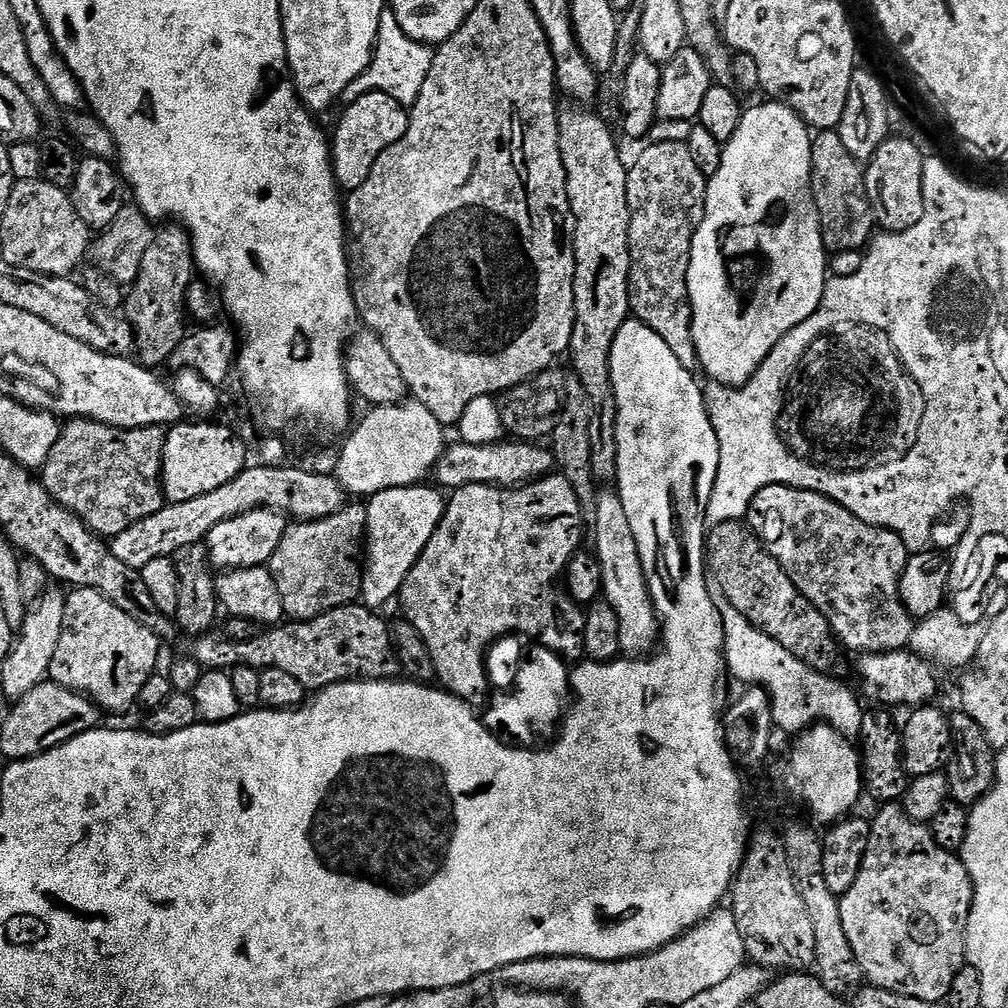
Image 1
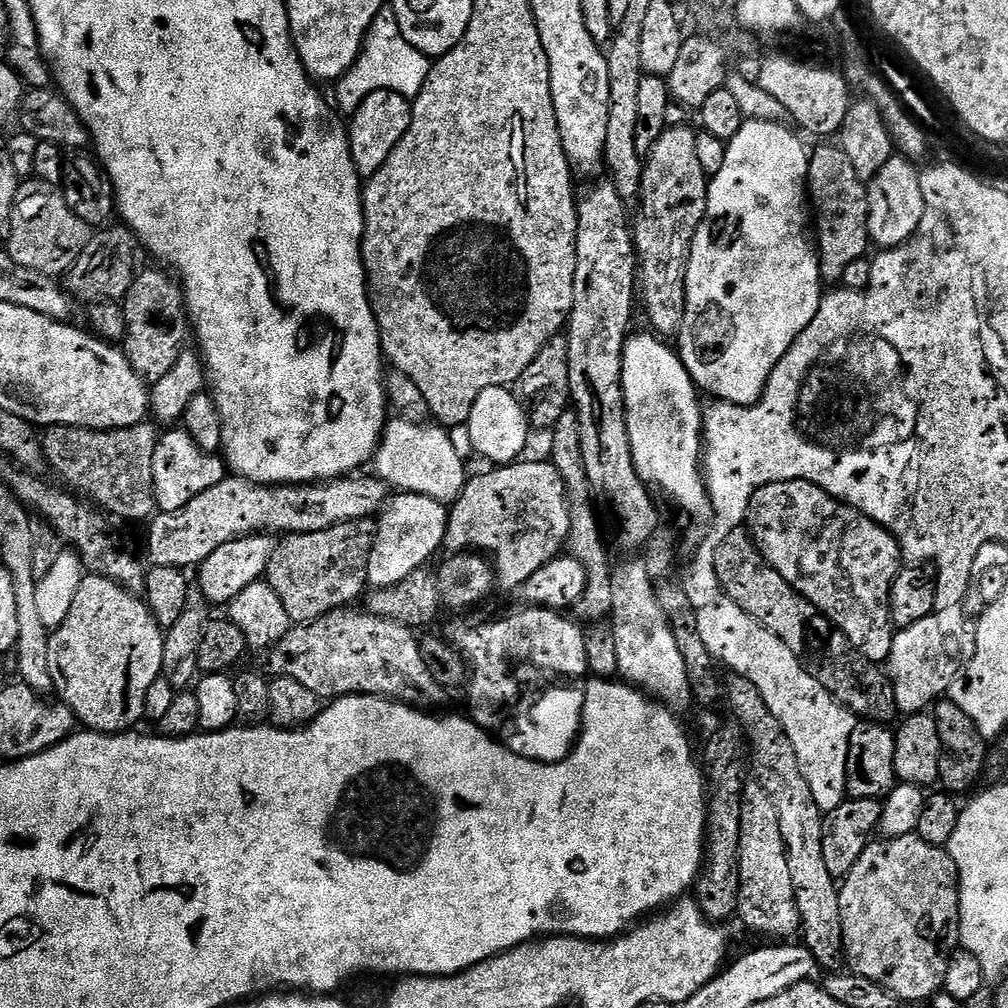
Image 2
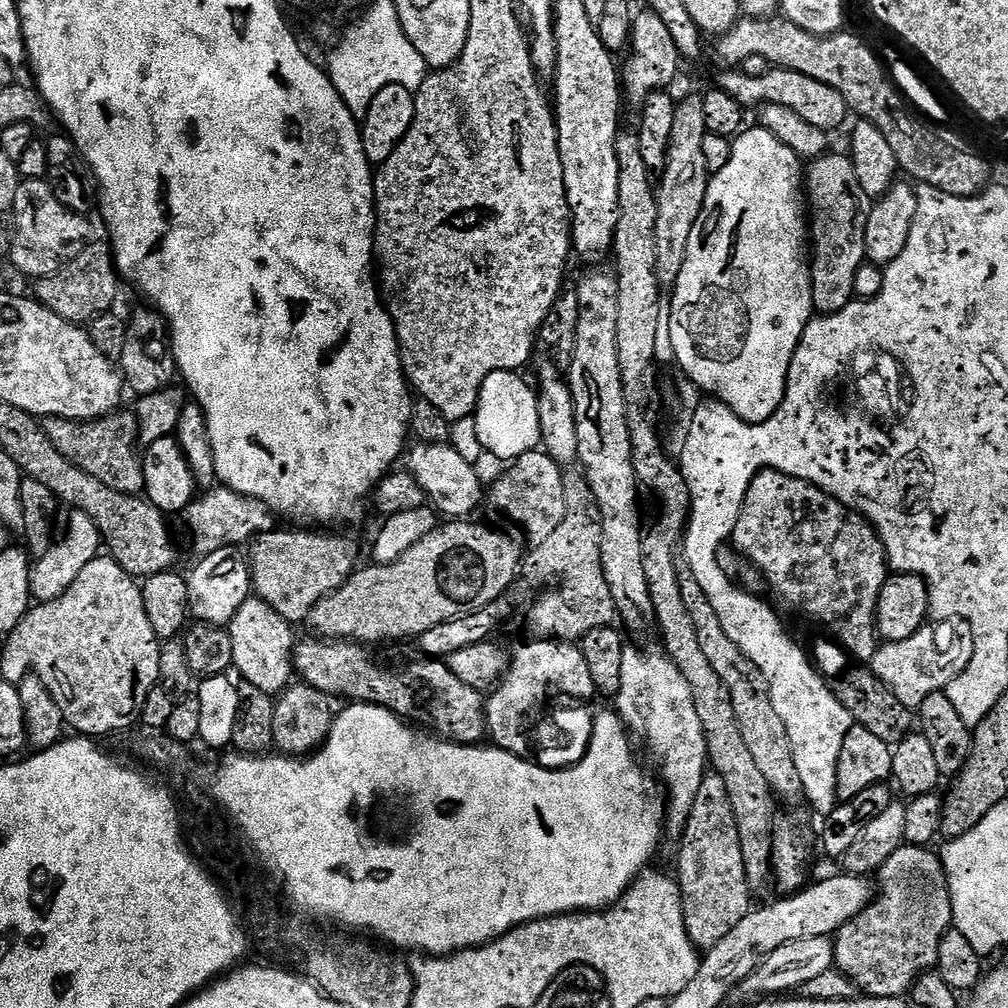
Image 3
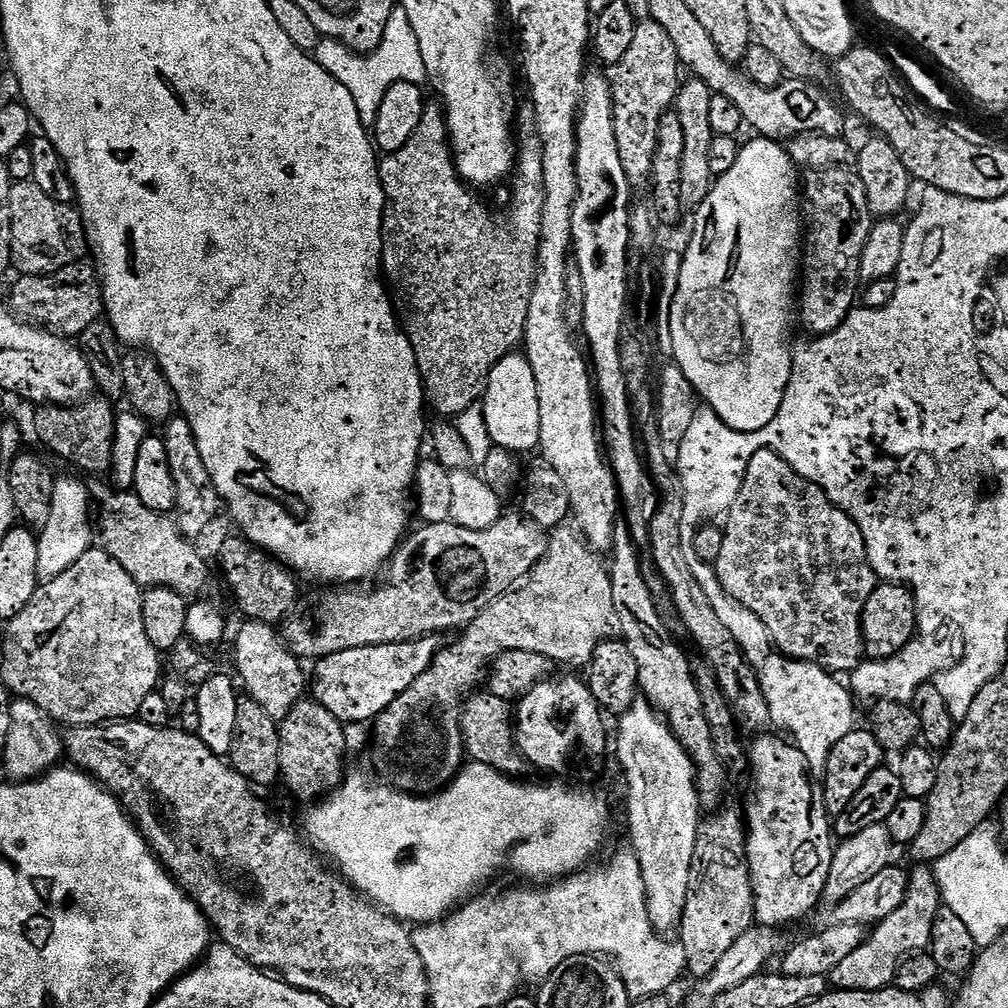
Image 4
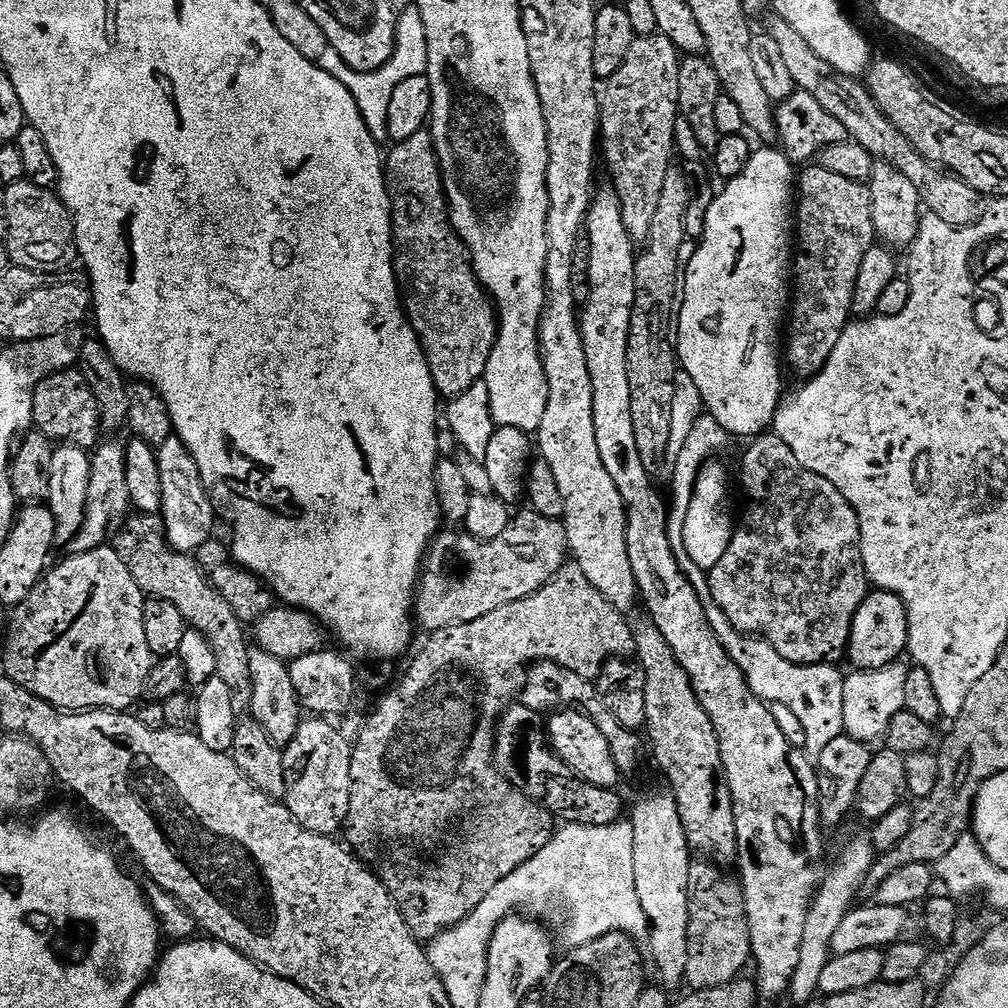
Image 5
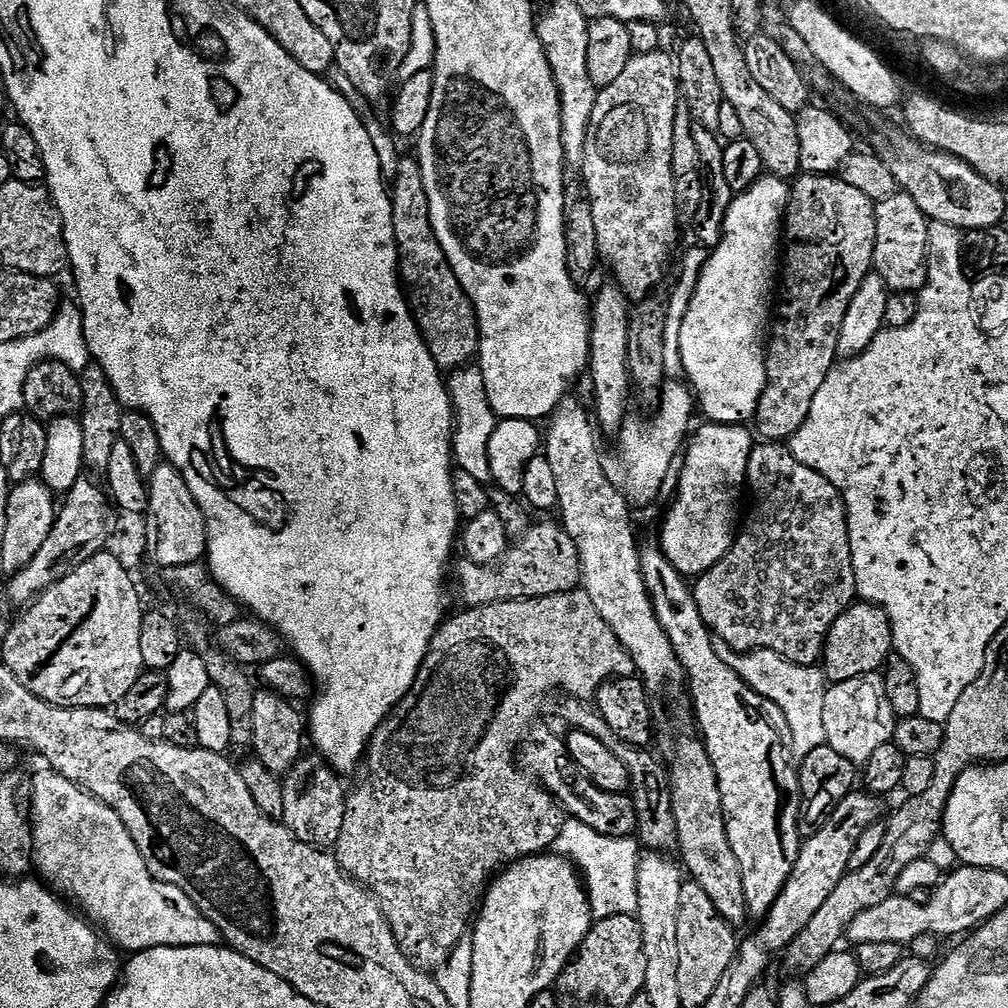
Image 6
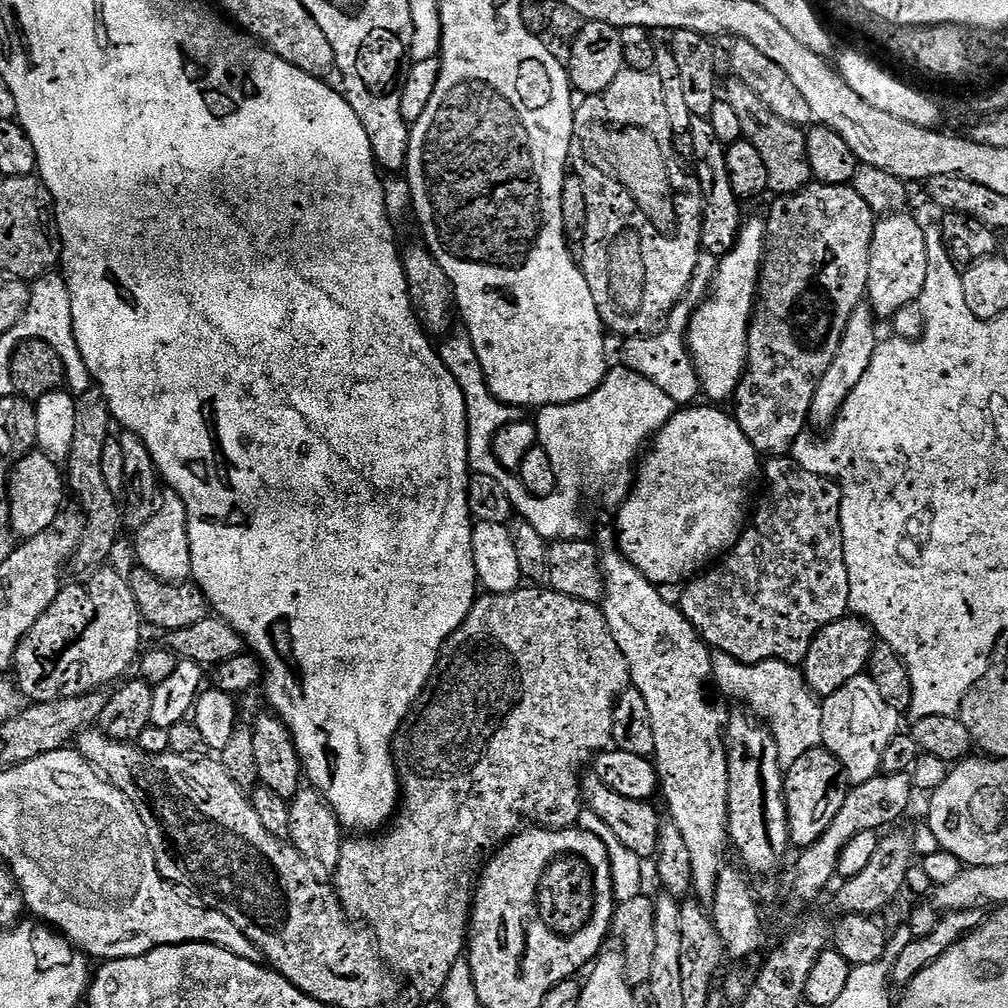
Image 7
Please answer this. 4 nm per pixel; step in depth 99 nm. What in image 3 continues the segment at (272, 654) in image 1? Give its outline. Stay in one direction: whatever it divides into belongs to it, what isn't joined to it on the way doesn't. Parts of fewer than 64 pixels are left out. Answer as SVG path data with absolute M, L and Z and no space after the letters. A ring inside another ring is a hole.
M307 639L295 645L292 667L303 683L325 697L345 696L348 702L377 704L408 722L417 716L422 723L433 728L431 731L437 737L451 740L454 744L479 745L483 741L480 739L485 739L485 697L466 686L466 682L458 682L447 663L432 658L424 662L428 664L408 664L391 672L388 668L375 668L368 653L371 651L363 644Z

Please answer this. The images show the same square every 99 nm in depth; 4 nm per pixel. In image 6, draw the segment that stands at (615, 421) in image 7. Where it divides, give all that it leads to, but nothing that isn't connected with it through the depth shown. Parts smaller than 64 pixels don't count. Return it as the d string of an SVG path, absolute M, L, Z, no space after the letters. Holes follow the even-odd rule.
M465 366L455 369L447 377L446 383L452 399L452 419L454 421L452 455L455 467L469 473L482 485L487 485L492 479L490 463L487 462L487 443L490 442L490 436L495 430L498 417L488 401L482 374L479 367ZM680 380L665 381L660 395L661 402L656 418L650 423L627 417L618 429L620 441L616 444L616 453L603 457L606 478L610 478L612 485L634 510L648 507L659 496L675 458L677 461L687 441L692 414L696 412L695 397L691 389Z

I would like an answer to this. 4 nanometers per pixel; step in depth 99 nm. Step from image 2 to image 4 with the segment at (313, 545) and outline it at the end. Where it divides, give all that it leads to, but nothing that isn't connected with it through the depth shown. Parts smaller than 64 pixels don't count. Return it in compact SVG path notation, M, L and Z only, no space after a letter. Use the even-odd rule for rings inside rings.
M235 539L226 541L220 548L220 572L232 591L232 600L236 603L237 610L244 615L245 621L279 625L281 620L288 617L297 602L297 577L279 560L269 556L249 540Z

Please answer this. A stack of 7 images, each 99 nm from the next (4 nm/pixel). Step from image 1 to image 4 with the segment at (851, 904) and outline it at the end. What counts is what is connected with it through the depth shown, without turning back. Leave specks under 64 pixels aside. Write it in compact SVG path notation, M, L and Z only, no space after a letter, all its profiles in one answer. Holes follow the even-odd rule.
M916 866L908 877L908 897L886 919L865 935L864 940L847 958L842 958L830 973L833 989L842 992L877 992L889 987L896 979L898 966L907 956L923 952L931 945L932 931L942 911L940 887L931 867Z

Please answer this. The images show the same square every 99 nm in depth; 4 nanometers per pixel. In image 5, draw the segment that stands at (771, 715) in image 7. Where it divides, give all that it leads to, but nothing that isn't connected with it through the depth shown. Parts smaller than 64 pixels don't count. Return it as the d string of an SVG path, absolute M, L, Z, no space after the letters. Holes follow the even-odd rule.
M731 634L723 637L724 651L734 658L748 682L748 689L769 706L777 709L788 704L788 712L800 723L804 731L803 751L809 757L819 757L821 750L834 738L844 732L842 718L842 694L844 693L844 676L831 663L791 664L786 662L777 652L769 650L763 643L743 634ZM816 680L816 684L812 684ZM777 704L777 705L776 705ZM780 707L780 708L779 708ZM808 752L809 753L808 753ZM812 755L812 756L811 756Z

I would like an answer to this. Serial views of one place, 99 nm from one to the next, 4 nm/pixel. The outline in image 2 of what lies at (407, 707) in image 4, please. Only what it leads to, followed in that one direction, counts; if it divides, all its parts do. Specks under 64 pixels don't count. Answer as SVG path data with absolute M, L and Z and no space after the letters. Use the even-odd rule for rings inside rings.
M575 411L564 412L562 418L558 418L558 422L551 428L550 436L552 436L550 462L558 470L558 474L562 474L564 489L568 491L570 530L566 548L574 558L581 560L586 566L586 578L588 579L586 594L582 594L582 598L576 603L574 612L581 621L600 622L612 610L613 569L608 568L608 552L604 549L604 536L600 533L600 520L596 517L595 506L592 505L594 493L588 477L586 462L582 462L582 434Z

